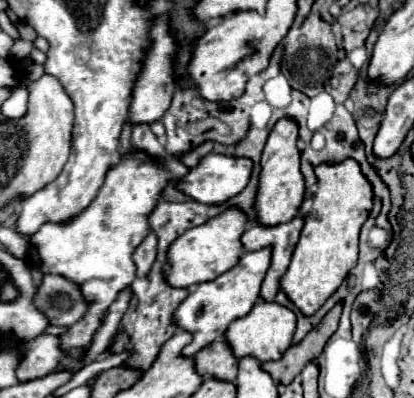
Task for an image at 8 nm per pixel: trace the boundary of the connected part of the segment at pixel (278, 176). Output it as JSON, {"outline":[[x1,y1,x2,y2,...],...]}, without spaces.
{"outline":[[283,118,273,126,259,162,261,172,259,172,257,196,253,208,257,212,257,222,261,226,277,226,297,216,305,192,305,182,299,170,299,158,301,152,297,152,297,124,293,120]]}

